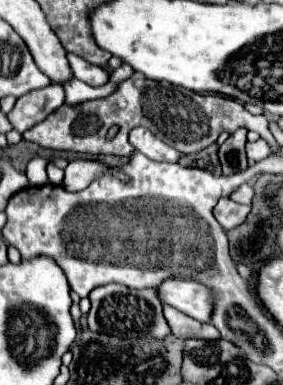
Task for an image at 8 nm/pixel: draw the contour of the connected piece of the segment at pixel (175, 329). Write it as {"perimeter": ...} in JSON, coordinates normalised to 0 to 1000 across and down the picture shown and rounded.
{"perimeter":[[[572,790],[580,800],[580,826],[608,857],[615,873],[629,878],[714,878],[714,883],[763,883],[777,868],[749,842],[714,842],[686,826],[664,826],[657,816],[643,816],[636,805]]]}

